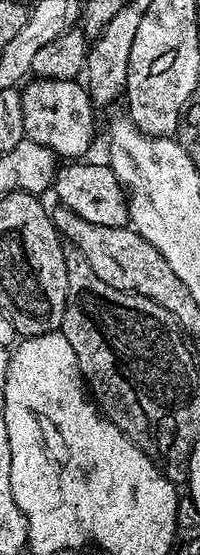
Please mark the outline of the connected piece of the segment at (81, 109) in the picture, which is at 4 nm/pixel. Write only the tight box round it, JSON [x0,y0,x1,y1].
[20,78,95,162]

